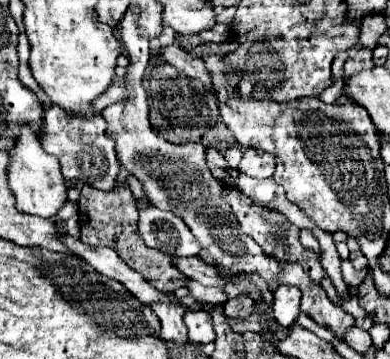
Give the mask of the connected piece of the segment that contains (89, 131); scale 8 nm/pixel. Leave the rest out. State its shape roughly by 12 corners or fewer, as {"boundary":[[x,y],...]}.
{"boundary":[[45,105],[39,141],[67,181],[109,191],[119,173],[101,115]]}

